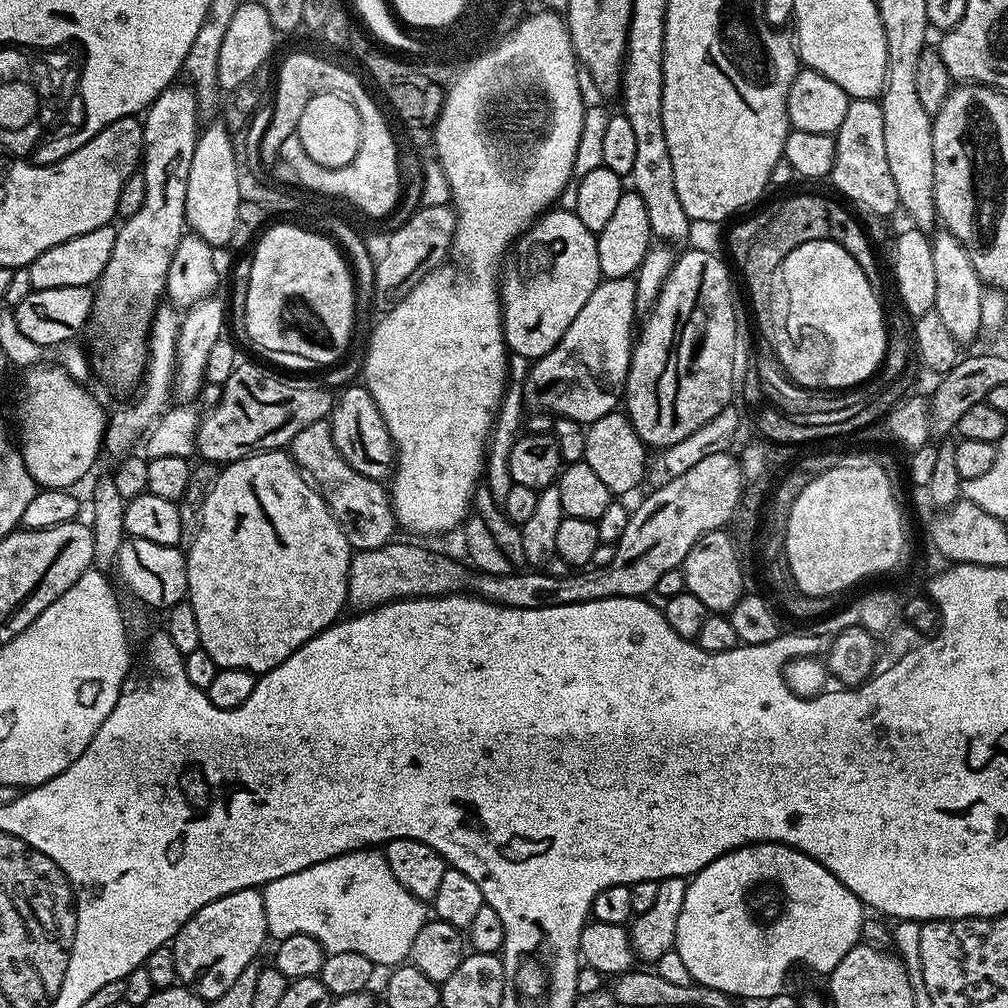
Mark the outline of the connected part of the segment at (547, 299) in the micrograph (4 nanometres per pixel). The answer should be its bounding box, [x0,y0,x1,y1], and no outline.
[500,210,601,362]

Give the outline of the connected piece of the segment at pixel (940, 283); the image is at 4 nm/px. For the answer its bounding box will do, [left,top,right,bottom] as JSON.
[932,228,985,346]

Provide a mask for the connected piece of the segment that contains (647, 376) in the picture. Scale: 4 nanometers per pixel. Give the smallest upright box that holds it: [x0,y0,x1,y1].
[622,248,738,450]

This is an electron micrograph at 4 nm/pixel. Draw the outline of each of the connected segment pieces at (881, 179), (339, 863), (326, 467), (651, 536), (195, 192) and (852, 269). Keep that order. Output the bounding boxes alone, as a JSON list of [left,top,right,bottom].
[[830,99,900,216],[262,850,430,966],[290,420,398,552],[474,450,744,610],[186,122,241,246],[779,240,888,390]]

